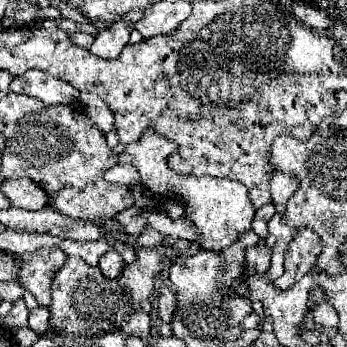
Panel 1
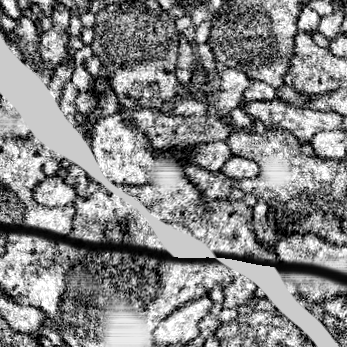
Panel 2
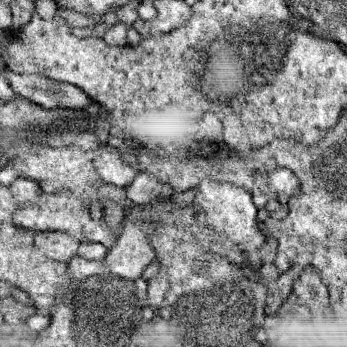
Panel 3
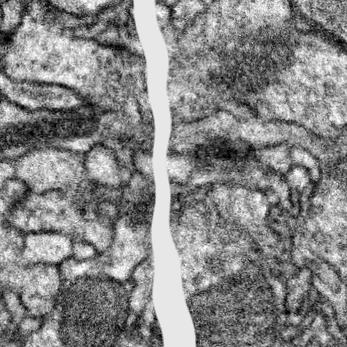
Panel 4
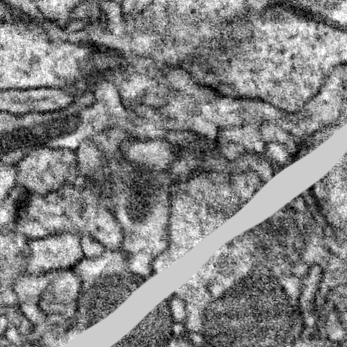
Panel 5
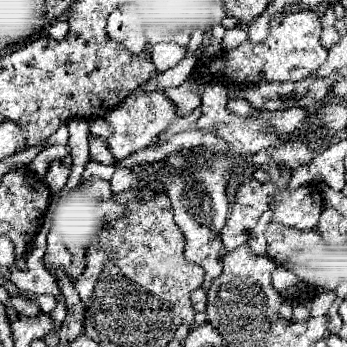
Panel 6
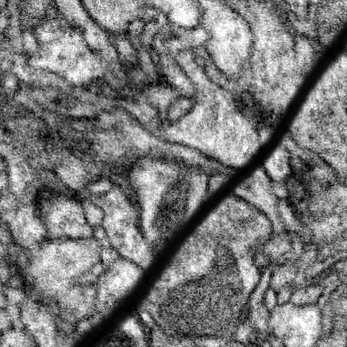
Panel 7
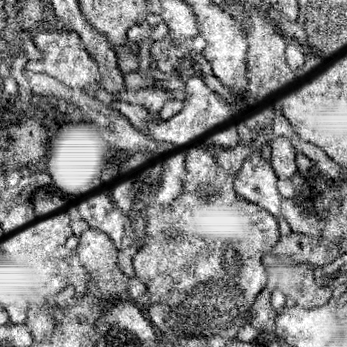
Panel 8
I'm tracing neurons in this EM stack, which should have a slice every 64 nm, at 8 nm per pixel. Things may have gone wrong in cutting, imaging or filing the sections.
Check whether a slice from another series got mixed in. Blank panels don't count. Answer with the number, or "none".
none

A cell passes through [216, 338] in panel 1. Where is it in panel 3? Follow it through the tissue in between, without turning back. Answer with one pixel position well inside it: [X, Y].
[211, 308]

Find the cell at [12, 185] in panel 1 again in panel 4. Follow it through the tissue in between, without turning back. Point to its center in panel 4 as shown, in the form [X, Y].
[15, 189]

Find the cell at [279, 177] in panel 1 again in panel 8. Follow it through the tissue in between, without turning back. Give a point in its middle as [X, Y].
[284, 156]

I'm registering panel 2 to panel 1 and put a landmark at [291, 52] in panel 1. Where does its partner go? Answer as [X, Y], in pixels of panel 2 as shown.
[58, 293]

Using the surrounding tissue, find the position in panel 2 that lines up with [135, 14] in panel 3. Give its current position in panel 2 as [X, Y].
[218, 317]

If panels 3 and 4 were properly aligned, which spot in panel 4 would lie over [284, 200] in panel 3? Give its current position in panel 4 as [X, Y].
[296, 198]

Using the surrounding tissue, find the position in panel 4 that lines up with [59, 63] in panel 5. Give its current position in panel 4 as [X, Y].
[79, 61]

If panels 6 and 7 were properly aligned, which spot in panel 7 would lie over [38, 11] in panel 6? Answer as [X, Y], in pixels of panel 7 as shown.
[327, 25]

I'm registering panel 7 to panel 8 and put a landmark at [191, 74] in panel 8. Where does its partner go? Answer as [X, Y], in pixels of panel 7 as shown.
[194, 68]

